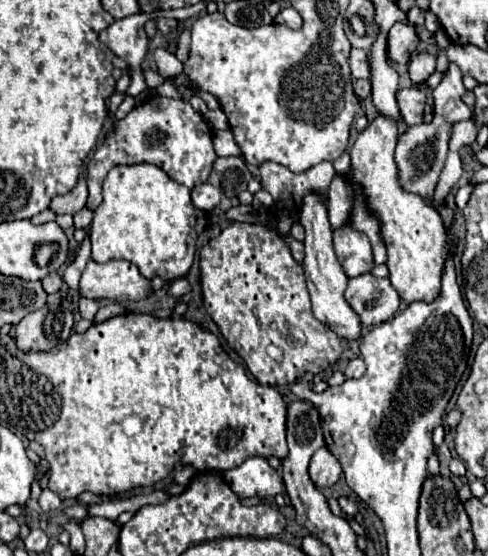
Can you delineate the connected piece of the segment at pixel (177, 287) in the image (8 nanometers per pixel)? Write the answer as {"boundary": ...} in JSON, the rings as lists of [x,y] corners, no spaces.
{"boundary":[[[183,277],[172,282],[168,288],[168,293],[175,297],[182,297],[183,295],[189,293],[191,290],[188,281]]]}

